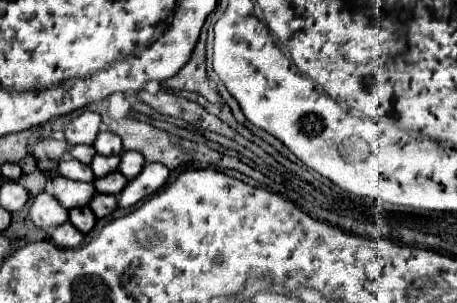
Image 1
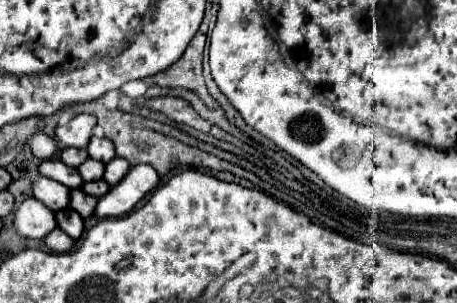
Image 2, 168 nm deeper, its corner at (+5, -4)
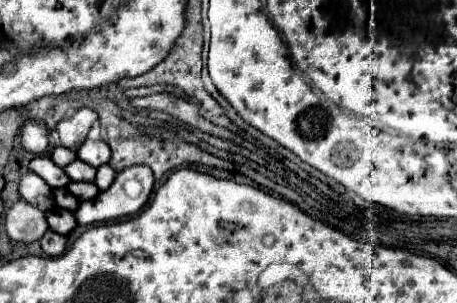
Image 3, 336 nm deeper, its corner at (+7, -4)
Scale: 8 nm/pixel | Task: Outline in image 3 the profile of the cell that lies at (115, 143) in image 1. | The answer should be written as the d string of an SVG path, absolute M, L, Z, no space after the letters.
M85 140L83 146L77 150L77 158L83 160L83 162L87 162L87 164L93 166L93 168L99 168L99 166L103 166L103 164L109 162L109 158L111 158L111 148L109 148L109 144L103 142L103 140L97 140L97 142Z

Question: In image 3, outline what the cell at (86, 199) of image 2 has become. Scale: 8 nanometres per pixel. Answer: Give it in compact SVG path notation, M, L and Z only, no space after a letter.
M57 188L57 190L53 190L53 200L55 200L55 204L57 204L59 208L71 210L71 212L79 206L79 200L73 198L73 194L69 194L67 188Z

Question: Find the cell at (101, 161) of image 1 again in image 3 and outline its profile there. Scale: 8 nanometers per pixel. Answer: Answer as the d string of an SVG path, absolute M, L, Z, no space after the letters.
M81 160L71 162L63 170L69 174L71 180L85 180L85 182L93 182L95 180L95 168L89 166L89 164L85 164L85 162L81 162Z

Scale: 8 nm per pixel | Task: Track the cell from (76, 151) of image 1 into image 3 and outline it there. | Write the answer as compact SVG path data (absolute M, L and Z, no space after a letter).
M57 146L55 150L53 150L53 154L51 154L51 160L57 164L57 166L67 166L69 162L73 162L77 158L77 154L73 152L73 150L69 150L69 148L63 148L63 146Z

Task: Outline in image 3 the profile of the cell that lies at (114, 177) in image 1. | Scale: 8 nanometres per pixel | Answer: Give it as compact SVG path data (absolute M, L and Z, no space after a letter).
M69 182L67 190L77 198L77 200L91 200L97 196L99 188L93 182Z

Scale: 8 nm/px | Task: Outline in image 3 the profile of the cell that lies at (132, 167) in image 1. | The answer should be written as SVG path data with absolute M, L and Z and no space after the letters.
M105 164L105 166L97 168L97 176L95 176L95 186L97 186L99 190L105 190L105 188L109 188L109 186L111 186L113 178L115 178L115 170L113 170L113 168L109 166L109 164Z

